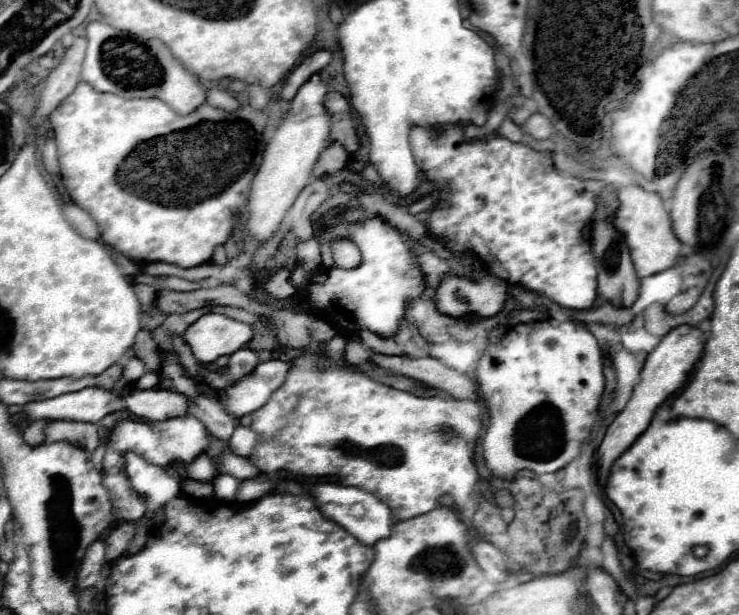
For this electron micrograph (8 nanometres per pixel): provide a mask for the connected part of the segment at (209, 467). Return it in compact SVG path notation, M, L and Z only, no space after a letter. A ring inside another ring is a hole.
M200 454L200 456L186 468L186 472L188 472L188 478L200 480L200 482L210 482L210 480L214 478L214 474L216 474L214 464L212 464L212 460L210 460L206 454Z

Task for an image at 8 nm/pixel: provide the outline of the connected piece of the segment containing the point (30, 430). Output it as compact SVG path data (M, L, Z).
M36 420L36 422L28 424L22 432L24 442L30 446L40 446L44 442L44 426L46 424L48 424L48 420Z

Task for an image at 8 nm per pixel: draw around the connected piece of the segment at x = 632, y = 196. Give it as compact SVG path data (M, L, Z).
M624 186L616 192L616 198L620 204L614 212L612 226L624 234L628 250L632 250L632 262L638 278L646 278L674 266L676 260L680 260L682 244L680 240L676 240L676 236L672 236L672 222L668 220L668 210L664 208L660 196L638 186Z

